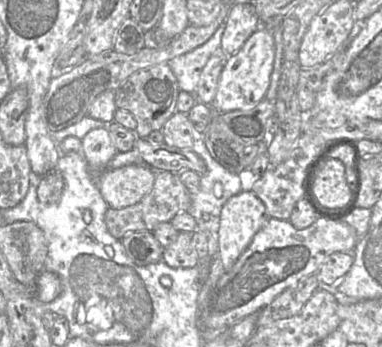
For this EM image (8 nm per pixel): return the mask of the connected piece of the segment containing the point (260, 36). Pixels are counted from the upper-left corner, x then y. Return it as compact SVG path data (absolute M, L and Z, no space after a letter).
M260 27L235 54L228 56L219 78L216 96L210 105L213 111L225 113L256 107L265 98L269 88L274 57L274 36L270 29Z

